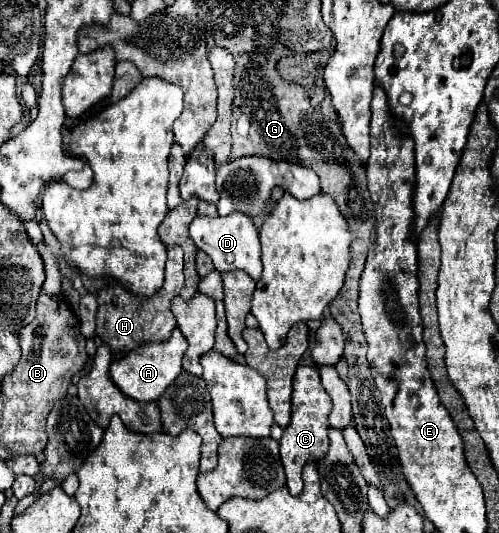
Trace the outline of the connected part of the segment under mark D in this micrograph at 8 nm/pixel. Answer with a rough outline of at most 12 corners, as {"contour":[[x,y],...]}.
{"contour":[[197,214],[191,238],[217,272],[261,278],[261,246],[247,214]]}

